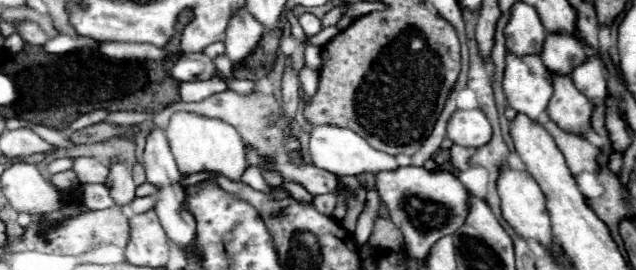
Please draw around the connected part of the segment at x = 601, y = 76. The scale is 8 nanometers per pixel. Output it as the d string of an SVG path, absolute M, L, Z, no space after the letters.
M592 55L582 65L574 67L570 77L576 89L584 93L590 101L596 97L606 99L606 67L602 65L600 55Z

